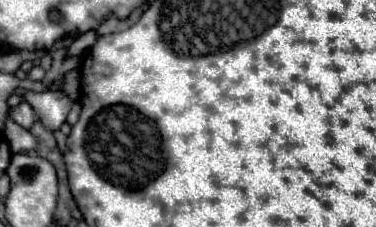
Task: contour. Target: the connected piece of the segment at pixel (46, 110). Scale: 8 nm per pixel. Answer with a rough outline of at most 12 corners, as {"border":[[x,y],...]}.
{"border":[[25,92],[49,130],[65,122],[71,100],[65,92]]}

